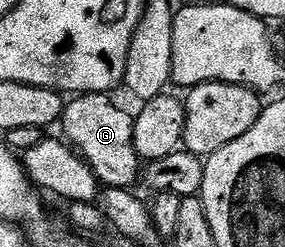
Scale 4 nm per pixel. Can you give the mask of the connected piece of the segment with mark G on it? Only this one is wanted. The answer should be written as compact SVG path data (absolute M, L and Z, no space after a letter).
M86 93L76 95L64 106L63 136L67 138L73 149L83 157L84 162L94 171L101 186L110 189L132 189L135 181L139 182L142 177L142 162L138 151L134 147L134 117L127 113L120 105L112 102L113 98L106 93Z

